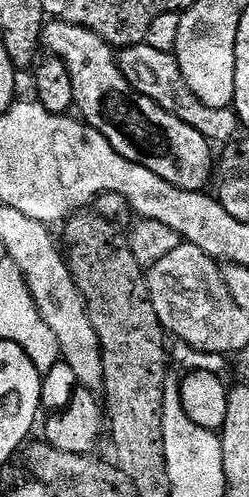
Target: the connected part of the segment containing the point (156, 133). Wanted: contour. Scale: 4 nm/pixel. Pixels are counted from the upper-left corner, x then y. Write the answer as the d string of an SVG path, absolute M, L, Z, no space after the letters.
M49 21L46 22L43 32L43 47L46 52L49 50L50 56L63 60L67 65L73 82L75 107L78 112L81 110L80 118L96 131L101 131L103 137L111 141L114 149L123 157L127 157L127 161L151 169L151 173L163 177L163 181L184 191L204 192L208 188L205 186L213 175L214 144L205 139L203 133L199 133L199 129L191 129L191 125L179 121L177 115L163 109L151 97L140 95L121 71L121 64L115 58L114 48L104 37L74 23Z

